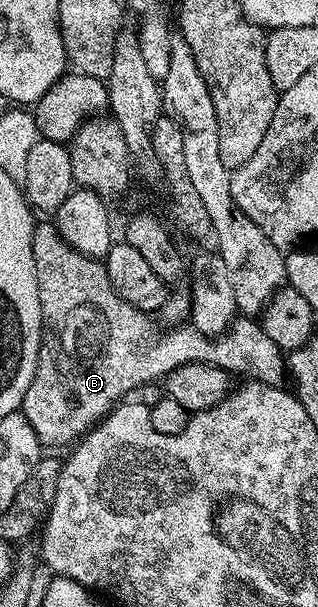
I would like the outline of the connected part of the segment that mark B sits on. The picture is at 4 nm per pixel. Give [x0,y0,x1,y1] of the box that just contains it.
[21,221,285,447]

